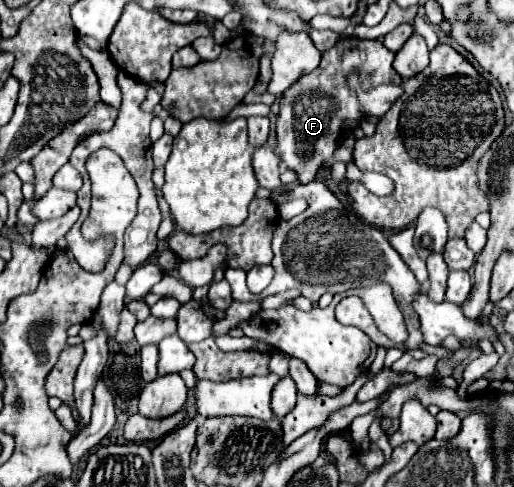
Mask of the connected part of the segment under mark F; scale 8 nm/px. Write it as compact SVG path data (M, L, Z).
M348 36L348 38L340 38L336 42L334 48L322 52L322 62L320 66L308 74L302 76L296 84L292 84L280 98L280 112L278 112L278 120L276 120L276 140L278 140L278 150L280 150L280 160L288 170L294 170L298 176L298 184L308 184L312 180L316 180L320 168L324 166L326 160L330 160L338 148L340 136L342 132L346 132L346 128L354 122L358 122L362 118L362 106L356 98L356 94L352 90L346 88L346 74L358 64L358 68L362 68L362 64L370 64L370 74L364 74L362 80L362 88L364 90L372 90L380 84L400 84L402 78L396 74L396 70L392 68L392 60L394 54L384 48L384 44L380 40L360 40L356 36Z

